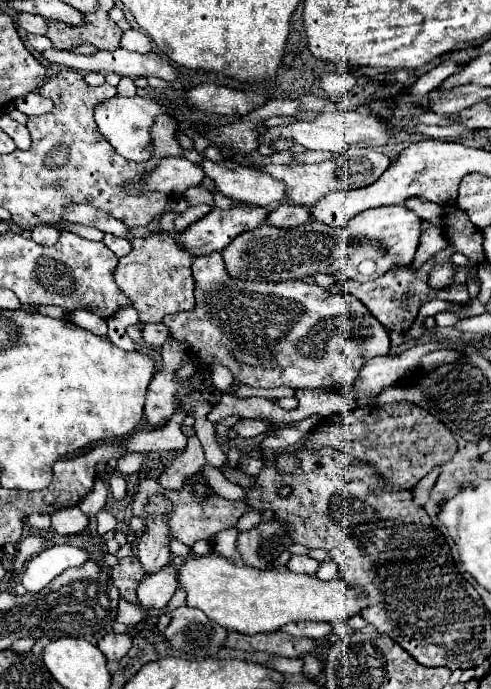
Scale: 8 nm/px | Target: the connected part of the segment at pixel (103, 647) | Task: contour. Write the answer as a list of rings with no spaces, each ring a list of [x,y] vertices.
[[[106,633],[100,643],[98,643],[98,649],[106,655],[108,661],[118,661],[122,659],[128,649],[132,647],[132,637],[128,633],[124,635],[118,635],[118,633]]]

